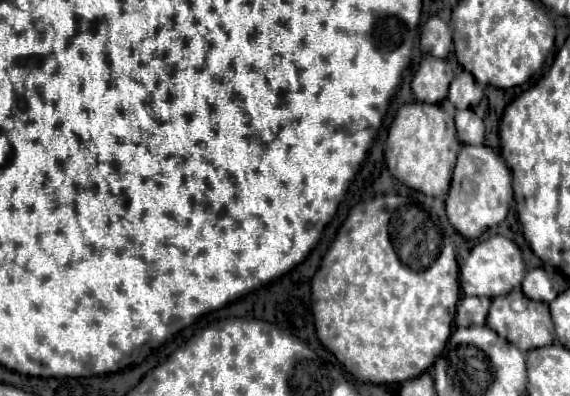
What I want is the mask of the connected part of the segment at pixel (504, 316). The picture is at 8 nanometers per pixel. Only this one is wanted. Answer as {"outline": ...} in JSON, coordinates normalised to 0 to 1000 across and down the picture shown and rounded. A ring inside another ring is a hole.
{"outline":[[[902,732],[902,742],[891,742],[881,753],[867,753],[853,818],[874,848],[905,869],[916,889],[926,889],[926,884],[947,879],[947,874],[961,874],[972,864],[972,823],[968,823],[968,803],[961,788],[961,768],[930,758],[912,732]]]}

